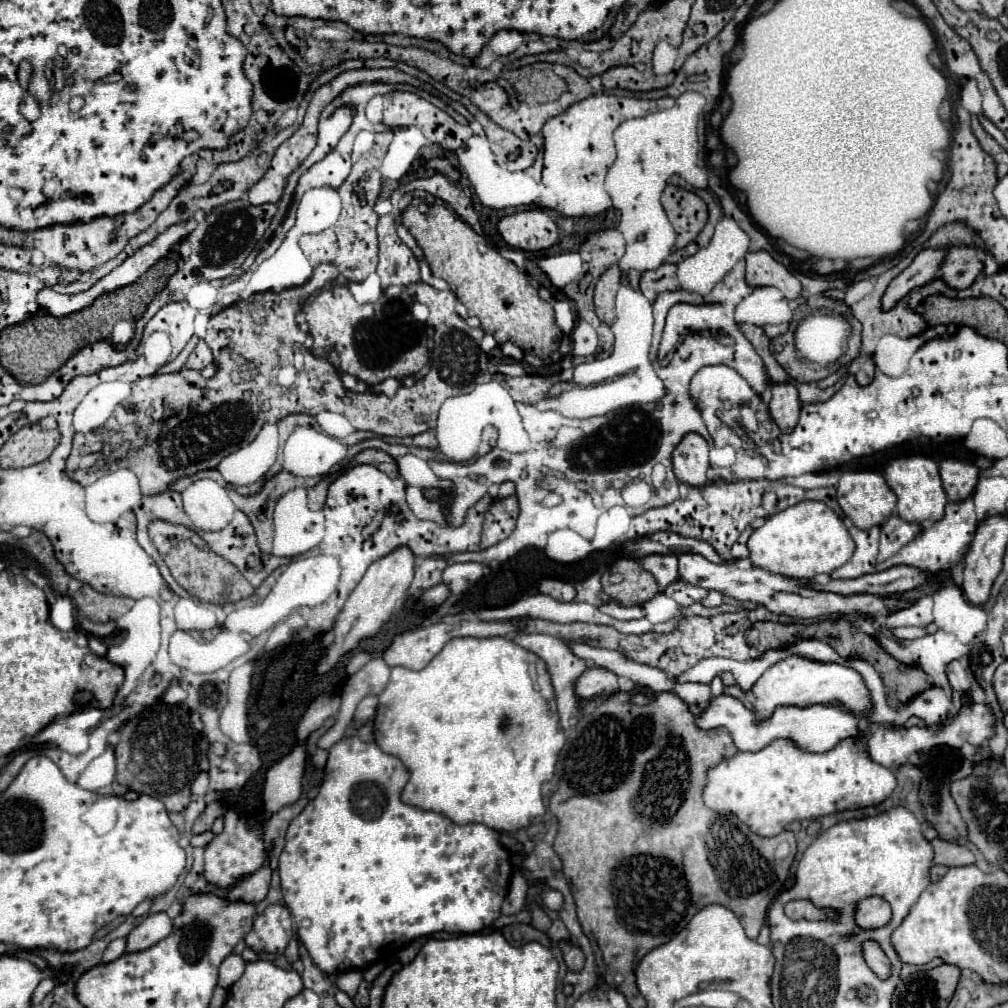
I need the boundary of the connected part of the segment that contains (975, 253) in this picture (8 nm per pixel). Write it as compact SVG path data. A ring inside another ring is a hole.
M980 244L952 246L942 266L942 276L950 288L968 288L984 268Z

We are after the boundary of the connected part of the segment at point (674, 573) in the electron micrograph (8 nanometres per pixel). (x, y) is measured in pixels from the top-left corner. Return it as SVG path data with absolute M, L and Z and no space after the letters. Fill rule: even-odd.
M652 554L642 558L642 566L654 574L660 590L678 580L678 558L674 554Z

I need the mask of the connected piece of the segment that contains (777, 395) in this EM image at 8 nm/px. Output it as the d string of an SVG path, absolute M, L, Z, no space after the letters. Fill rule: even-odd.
M776 382L772 384L772 398L770 398L770 416L780 426L782 432L790 432L800 414L802 402L798 398L798 390L790 382Z

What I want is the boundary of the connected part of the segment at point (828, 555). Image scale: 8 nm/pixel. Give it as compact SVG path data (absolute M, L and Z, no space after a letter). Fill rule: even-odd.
M804 500L770 516L764 526L756 528L748 540L748 550L752 564L758 568L796 580L812 580L818 574L832 574L836 568L846 564L852 558L856 544L834 510L824 502Z

